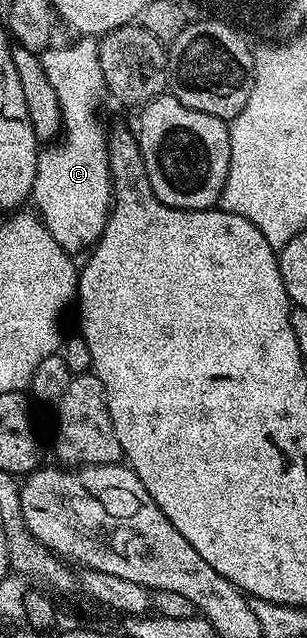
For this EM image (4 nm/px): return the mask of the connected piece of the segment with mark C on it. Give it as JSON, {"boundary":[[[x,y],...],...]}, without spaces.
{"boundary":[[[79,38],[76,44],[67,44],[64,48],[52,46],[41,54],[45,74],[49,83],[57,93],[57,102],[61,106],[63,130],[56,142],[40,149],[38,154],[37,174],[32,188],[31,200],[40,220],[56,239],[57,244],[68,254],[88,251],[93,248],[107,221],[110,220],[110,206],[113,202],[111,171],[108,168],[107,132],[97,116],[99,95],[104,95],[101,59],[98,58],[99,40],[95,38]]]}

